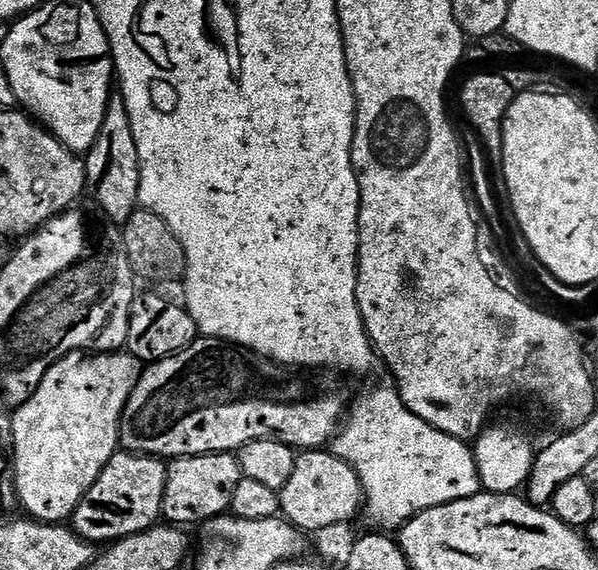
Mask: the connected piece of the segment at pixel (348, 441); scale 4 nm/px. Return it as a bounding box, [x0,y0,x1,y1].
[329,386,480,529]

